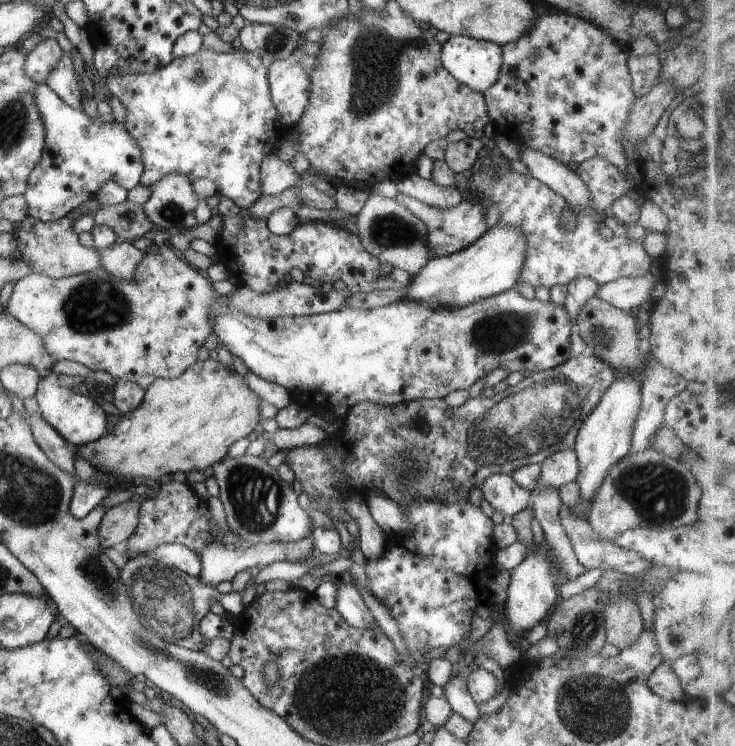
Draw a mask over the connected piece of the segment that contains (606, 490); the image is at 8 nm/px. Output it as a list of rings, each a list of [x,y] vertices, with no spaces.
[[[654,448],[629,452],[604,476],[586,520],[601,539],[609,541],[633,528],[678,528],[698,520],[700,496],[702,488],[682,461],[656,452]]]

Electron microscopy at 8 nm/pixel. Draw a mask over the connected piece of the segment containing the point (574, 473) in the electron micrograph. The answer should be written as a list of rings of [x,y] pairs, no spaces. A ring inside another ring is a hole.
[[[575,450],[554,452],[552,456],[549,456],[544,462],[541,462],[541,478],[538,480],[538,486],[531,492],[534,492],[534,490],[538,490],[539,488],[556,488],[556,490],[559,490],[564,484],[574,482],[576,478],[578,478],[578,474],[580,474],[580,470]]]

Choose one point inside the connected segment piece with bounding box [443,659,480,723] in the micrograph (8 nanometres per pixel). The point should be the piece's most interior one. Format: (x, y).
(455, 691)

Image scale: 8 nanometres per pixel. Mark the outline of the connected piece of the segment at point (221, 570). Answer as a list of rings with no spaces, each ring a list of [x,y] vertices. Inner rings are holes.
[[[308,534],[306,538],[297,540],[296,542],[290,543],[264,543],[253,545],[248,548],[214,548],[214,545],[208,544],[199,557],[201,560],[202,570],[198,574],[198,580],[204,582],[206,586],[216,587],[220,582],[234,580],[234,577],[243,570],[250,570],[251,568],[270,566],[273,562],[291,562],[295,563],[308,556],[308,554],[314,554],[316,546],[314,546],[313,534]]]

